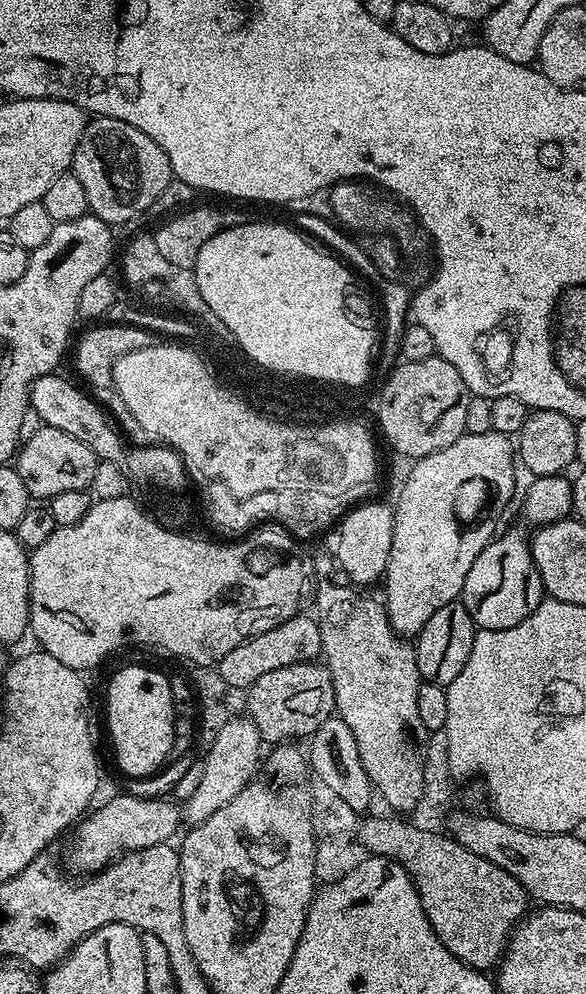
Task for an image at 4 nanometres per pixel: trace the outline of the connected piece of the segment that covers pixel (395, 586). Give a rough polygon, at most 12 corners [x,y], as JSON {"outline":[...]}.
{"outline":[[465,432],[394,500],[390,626],[461,599],[507,506],[513,441]]}

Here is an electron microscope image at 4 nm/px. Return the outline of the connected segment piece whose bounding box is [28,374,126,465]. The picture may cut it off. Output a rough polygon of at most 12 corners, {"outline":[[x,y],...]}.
{"outline":[[49,374],[28,402],[97,461],[124,461],[119,423],[79,383]]}

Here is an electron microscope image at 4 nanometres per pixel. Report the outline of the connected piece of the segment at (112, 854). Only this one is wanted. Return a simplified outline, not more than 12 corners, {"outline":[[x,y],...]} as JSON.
{"outline":[[116,796],[75,825],[69,866],[95,874],[169,843],[181,805]]}

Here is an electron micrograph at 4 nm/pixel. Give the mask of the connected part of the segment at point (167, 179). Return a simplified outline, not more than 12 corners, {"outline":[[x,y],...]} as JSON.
{"outline":[[89,119],[70,171],[109,226],[174,180],[154,138]]}

